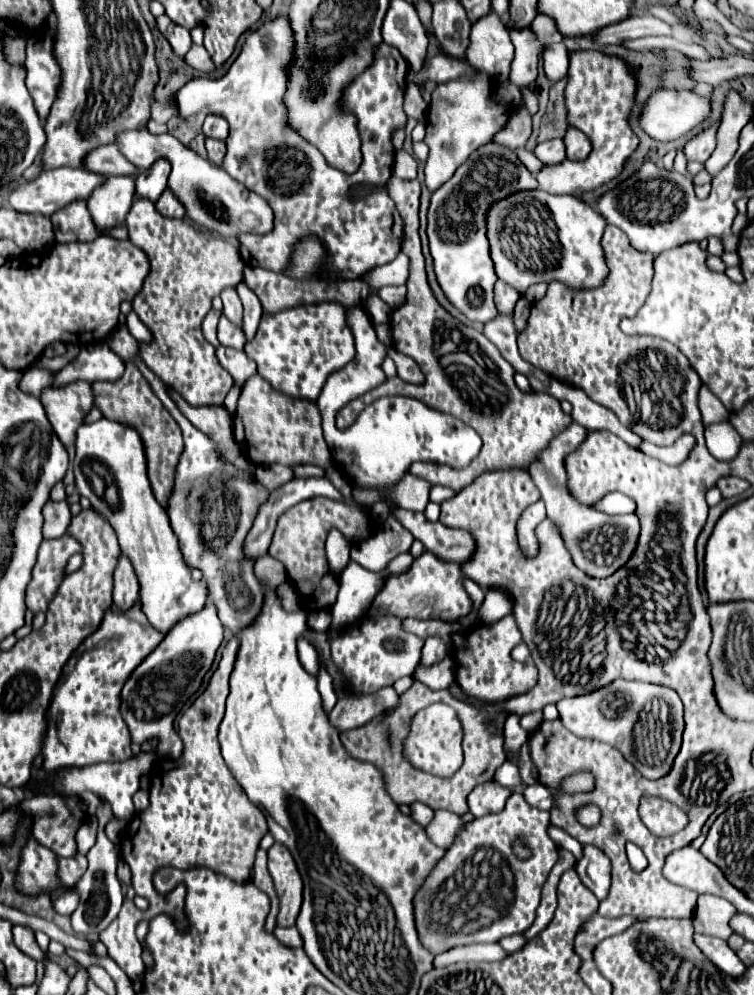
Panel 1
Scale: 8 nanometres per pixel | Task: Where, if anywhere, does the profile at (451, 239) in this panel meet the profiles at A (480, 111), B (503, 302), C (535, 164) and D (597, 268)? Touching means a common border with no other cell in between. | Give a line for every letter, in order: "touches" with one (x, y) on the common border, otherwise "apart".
A: touches (461, 164)
B: touches (493, 297)
C: touches (523, 163)
D: touches (486, 228)

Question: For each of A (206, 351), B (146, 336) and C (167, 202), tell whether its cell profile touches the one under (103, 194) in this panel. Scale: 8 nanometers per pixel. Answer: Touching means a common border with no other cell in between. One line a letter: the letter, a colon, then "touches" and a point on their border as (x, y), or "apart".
A: touches (128, 210)
B: apart
C: apart

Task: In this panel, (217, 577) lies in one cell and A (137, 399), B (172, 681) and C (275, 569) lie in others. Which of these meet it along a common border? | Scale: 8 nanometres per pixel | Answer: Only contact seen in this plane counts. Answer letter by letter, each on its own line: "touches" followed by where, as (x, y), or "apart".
A: touches (171, 416)
B: touches (216, 613)
C: touches (254, 572)

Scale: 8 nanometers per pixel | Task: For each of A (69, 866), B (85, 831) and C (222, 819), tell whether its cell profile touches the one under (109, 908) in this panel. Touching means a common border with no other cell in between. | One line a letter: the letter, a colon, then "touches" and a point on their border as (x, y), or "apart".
A: touches (82, 873)
B: touches (96, 835)
C: touches (114, 918)

